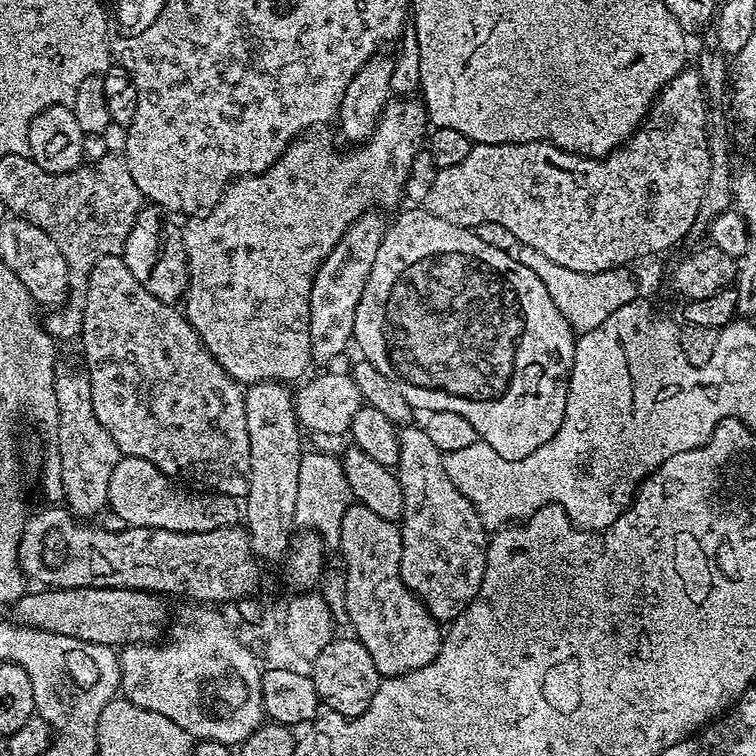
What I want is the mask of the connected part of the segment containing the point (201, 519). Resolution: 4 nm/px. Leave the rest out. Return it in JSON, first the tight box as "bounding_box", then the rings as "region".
{"bounding_box":[108,455,242,532],"region":[[[121,455],[118,466],[114,466],[114,475],[110,478],[108,508],[133,528],[157,528],[175,532],[230,528],[239,525],[242,520],[241,505],[233,497],[223,496],[221,492],[193,490],[162,474],[158,466],[142,458],[126,455]]]}

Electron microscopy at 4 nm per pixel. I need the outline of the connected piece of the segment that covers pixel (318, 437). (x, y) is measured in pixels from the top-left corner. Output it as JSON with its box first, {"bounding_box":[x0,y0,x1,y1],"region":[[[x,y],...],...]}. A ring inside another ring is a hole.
{"bounding_box":[296,434,353,546],"region":[[[315,434],[314,442],[320,452],[305,451],[298,466],[298,502],[296,503],[296,523],[301,529],[315,532],[325,545],[336,546],[340,542],[342,518],[353,503],[352,491],[343,474],[341,461],[324,452],[343,453],[346,448],[344,436],[338,434]]]}

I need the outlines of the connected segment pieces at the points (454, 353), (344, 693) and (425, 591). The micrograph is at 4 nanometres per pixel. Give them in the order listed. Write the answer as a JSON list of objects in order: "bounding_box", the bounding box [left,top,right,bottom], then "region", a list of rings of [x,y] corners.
[{"bounding_box":[354,206,577,460],"region":[[[423,206],[405,207],[405,212],[396,221],[389,223],[384,232],[382,242],[378,246],[378,254],[374,258],[374,266],[370,266],[370,274],[366,282],[366,290],[362,290],[362,298],[358,302],[358,310],[354,318],[354,344],[361,348],[363,359],[369,360],[398,390],[402,390],[402,398],[410,402],[413,410],[427,414],[438,410],[451,410],[454,414],[462,414],[474,425],[477,437],[489,444],[497,454],[507,460],[521,460],[538,446],[546,446],[554,434],[562,426],[562,418],[566,414],[566,398],[568,397],[568,379],[574,366],[574,350],[577,337],[571,326],[562,318],[558,306],[554,306],[554,298],[546,286],[542,286],[538,274],[530,270],[530,266],[522,266],[522,262],[514,262],[511,252],[494,250],[494,246],[486,246],[482,238],[478,238],[475,230],[459,228],[450,222],[442,222],[434,214],[430,214]]]},{"bounding_box":[310,636,382,717],"region":[[[352,636],[333,638],[314,659],[311,659],[310,666],[310,675],[321,705],[344,717],[357,717],[358,714],[364,713],[373,701],[382,679],[374,666],[373,656],[362,646],[360,640]]]},{"bounding_box":[395,426,489,622],"region":[[[404,426],[399,429],[400,433],[400,449],[398,450],[398,462],[395,466],[396,477],[400,480],[401,486],[404,488],[404,515],[399,521],[400,537],[402,538],[402,562],[400,563],[400,577],[402,582],[415,596],[420,599],[428,613],[432,615],[438,622],[451,622],[456,620],[470,606],[470,602],[475,600],[480,594],[482,586],[482,578],[484,577],[484,567],[486,566],[486,554],[488,553],[489,533],[485,532],[482,526],[482,518],[478,518],[478,510],[474,510],[474,506],[466,498],[466,494],[462,494],[454,482],[450,482],[450,474],[446,474],[446,466],[444,465],[444,453],[438,450],[438,446],[434,446],[434,442],[426,434],[426,430],[422,426]]]}]

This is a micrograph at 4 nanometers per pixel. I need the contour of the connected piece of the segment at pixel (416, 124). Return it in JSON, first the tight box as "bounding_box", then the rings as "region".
{"bounding_box":[182,99,429,386],"region":[[[389,99],[388,105],[382,110],[380,120],[376,124],[374,134],[370,134],[367,142],[353,147],[352,152],[339,152],[336,148],[328,148],[324,140],[319,140],[316,134],[308,134],[299,140],[293,140],[292,145],[278,157],[274,163],[262,174],[257,176],[242,176],[233,180],[228,189],[224,191],[223,198],[209,208],[203,214],[197,214],[183,225],[184,245],[186,246],[186,258],[188,259],[188,291],[182,297],[182,311],[194,326],[198,338],[210,350],[210,354],[234,378],[237,384],[247,386],[257,384],[263,380],[279,380],[281,382],[299,381],[307,368],[312,364],[312,351],[310,350],[310,290],[314,282],[314,274],[318,266],[338,246],[342,234],[346,234],[348,226],[361,215],[373,210],[385,210],[392,208],[396,203],[404,200],[404,187],[406,186],[406,174],[410,174],[410,165],[414,158],[425,147],[426,133],[429,131],[428,111],[419,99],[396,100]]]}

